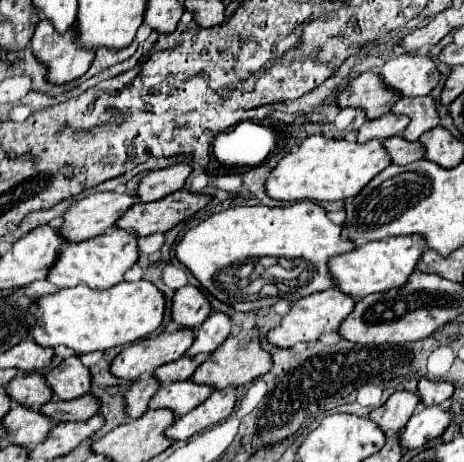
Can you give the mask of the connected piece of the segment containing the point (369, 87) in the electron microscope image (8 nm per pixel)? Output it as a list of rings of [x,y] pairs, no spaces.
[[[365,72],[351,80],[351,84],[339,94],[337,104],[341,108],[345,108],[345,106],[365,108],[367,118],[373,120],[373,118],[381,118],[383,114],[391,112],[393,104],[399,98],[401,98],[401,94],[397,94],[393,88],[389,88],[381,80],[381,74]]]

